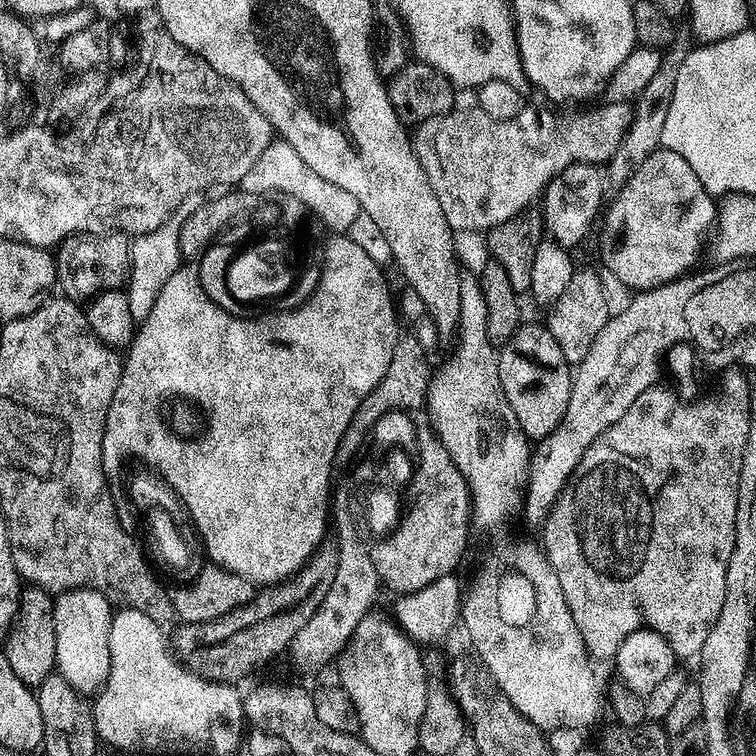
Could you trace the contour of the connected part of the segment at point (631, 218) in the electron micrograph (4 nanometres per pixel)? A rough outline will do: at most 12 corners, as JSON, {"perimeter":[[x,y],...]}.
{"perimeter":[[661,147],[599,225],[600,260],[643,290],[685,275],[718,211]]}

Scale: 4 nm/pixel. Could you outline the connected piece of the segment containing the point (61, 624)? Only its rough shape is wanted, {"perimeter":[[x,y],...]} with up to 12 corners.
{"perimeter":[[95,588],[54,600],[55,671],[99,693],[113,605]]}

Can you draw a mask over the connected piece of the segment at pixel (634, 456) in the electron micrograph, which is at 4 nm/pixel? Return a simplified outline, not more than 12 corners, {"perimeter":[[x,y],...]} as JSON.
{"perimeter":[[750,391],[638,395],[542,547],[593,661],[699,657]]}

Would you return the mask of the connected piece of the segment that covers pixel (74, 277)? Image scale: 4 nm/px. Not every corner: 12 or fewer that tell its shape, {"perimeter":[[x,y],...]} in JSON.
{"perimeter":[[82,232],[54,252],[56,283],[88,302],[128,283],[130,240]]}

